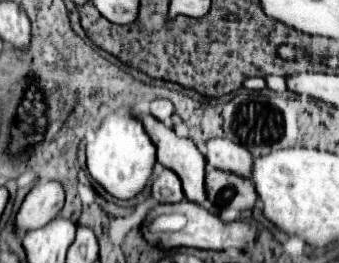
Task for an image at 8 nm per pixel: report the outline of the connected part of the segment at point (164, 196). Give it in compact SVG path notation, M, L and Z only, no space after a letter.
M163 168L153 184L153 198L161 204L173 204L173 202L179 202L183 198L183 190L181 190L181 180L177 178L177 174L173 170L167 170Z

